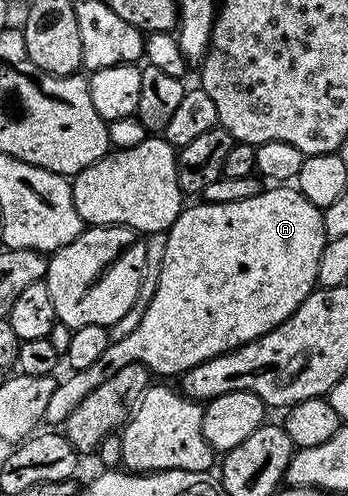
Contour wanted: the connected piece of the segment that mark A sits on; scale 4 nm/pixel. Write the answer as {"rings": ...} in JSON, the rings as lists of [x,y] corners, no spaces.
{"rings":[[[267,188],[249,200],[237,200],[233,204],[213,204],[200,201],[199,206],[188,205],[166,231],[165,260],[161,260],[161,276],[157,280],[157,292],[141,316],[141,324],[129,332],[127,338],[112,341],[106,352],[84,370],[71,370],[64,382],[55,387],[53,396],[43,413],[43,422],[61,424],[100,384],[109,376],[121,372],[129,364],[139,362],[152,375],[178,376],[189,368],[213,356],[244,346],[247,342],[265,336],[277,324],[289,320],[293,312],[317,286],[317,264],[321,264],[321,252],[327,243],[323,227],[323,212],[309,204],[305,196],[295,188]]]}

